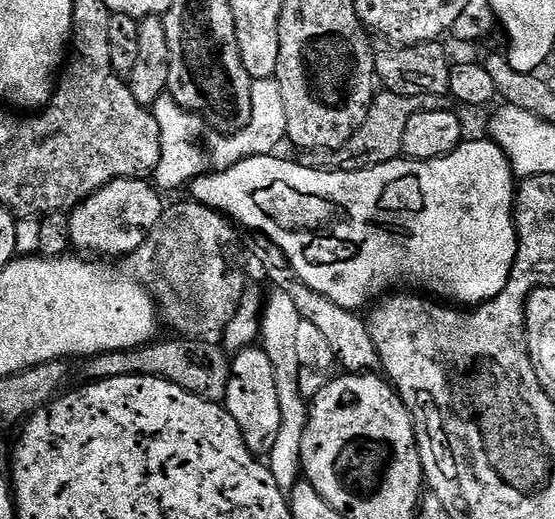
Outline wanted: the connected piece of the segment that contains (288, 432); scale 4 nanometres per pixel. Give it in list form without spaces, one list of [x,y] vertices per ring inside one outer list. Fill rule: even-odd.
[[[275,288],[265,298],[265,305],[261,313],[260,345],[269,360],[273,363],[276,374],[277,397],[280,404],[280,430],[268,457],[268,466],[280,489],[289,493],[302,477],[302,443],[304,429],[307,427],[309,404],[302,392],[302,376],[304,369],[297,356],[297,330],[302,318],[299,310],[293,304],[292,297],[284,290]]]

